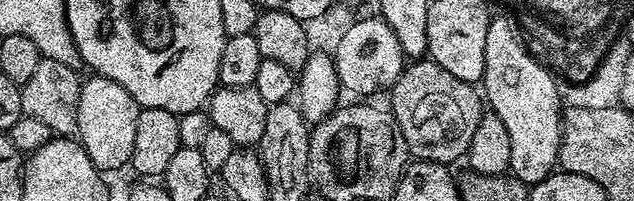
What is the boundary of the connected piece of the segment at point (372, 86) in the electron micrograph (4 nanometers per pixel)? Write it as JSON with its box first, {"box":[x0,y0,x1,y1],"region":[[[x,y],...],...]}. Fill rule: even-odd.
{"box":[332,18,406,94],"region":[[[383,18],[355,19],[332,52],[341,87],[348,93],[374,94],[391,89],[406,65],[402,46]]]}

